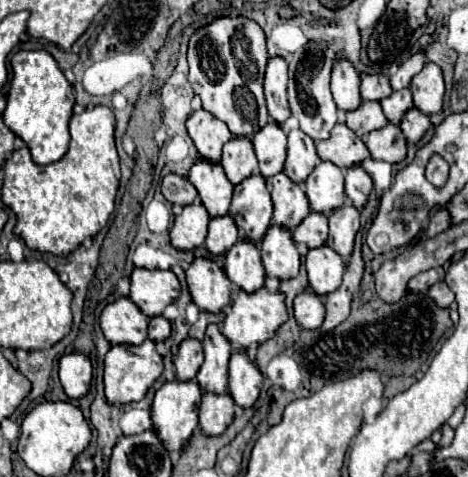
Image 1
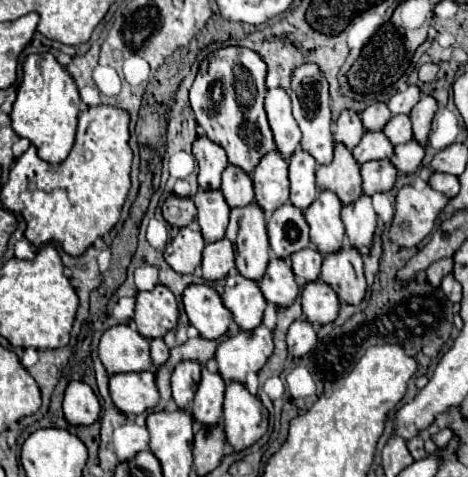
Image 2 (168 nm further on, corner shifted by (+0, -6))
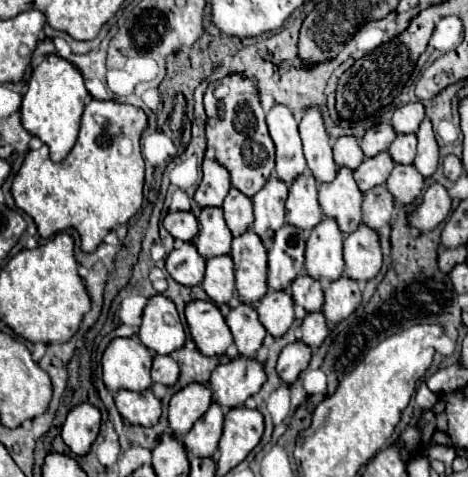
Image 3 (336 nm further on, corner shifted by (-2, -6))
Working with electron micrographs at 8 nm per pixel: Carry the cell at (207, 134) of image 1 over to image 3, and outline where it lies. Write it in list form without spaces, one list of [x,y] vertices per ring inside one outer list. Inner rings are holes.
[[[203,159],[203,181],[195,191],[199,207],[221,207],[231,187],[229,171],[215,159]]]

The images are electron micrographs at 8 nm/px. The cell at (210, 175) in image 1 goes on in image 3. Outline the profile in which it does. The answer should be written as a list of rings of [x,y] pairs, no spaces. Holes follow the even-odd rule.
[[[203,207],[199,213],[199,235],[195,239],[197,251],[211,259],[215,255],[227,255],[231,251],[231,231],[223,219],[221,207]]]

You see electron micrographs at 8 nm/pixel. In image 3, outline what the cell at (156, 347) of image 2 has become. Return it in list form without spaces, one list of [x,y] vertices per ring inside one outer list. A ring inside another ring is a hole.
[[[155,355],[151,375],[153,375],[153,381],[173,385],[179,377],[179,365],[171,355]]]

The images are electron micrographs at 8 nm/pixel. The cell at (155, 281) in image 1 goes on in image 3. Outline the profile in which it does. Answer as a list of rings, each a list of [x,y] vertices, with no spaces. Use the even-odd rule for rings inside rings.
[[[155,295],[143,309],[143,323],[139,331],[141,343],[161,355],[181,349],[185,343],[185,329],[175,309],[175,303],[165,295]]]

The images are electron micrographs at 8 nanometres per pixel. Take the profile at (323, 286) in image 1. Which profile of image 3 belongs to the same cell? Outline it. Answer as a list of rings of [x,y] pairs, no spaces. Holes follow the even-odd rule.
[[[323,311],[307,313],[305,319],[303,319],[303,325],[301,325],[301,331],[303,331],[301,341],[305,345],[309,345],[311,349],[317,349],[329,333],[329,325],[327,325],[327,319],[325,319]]]

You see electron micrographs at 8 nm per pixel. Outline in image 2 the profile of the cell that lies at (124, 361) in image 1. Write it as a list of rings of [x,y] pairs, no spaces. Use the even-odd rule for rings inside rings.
[[[149,371],[143,373],[119,373],[109,379],[111,399],[123,413],[145,413],[157,407],[159,393],[155,377]]]

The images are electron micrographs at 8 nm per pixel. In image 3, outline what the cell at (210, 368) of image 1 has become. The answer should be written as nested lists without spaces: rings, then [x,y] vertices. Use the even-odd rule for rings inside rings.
[[[211,401],[205,415],[197,419],[191,431],[181,437],[191,455],[211,457],[215,453],[223,433],[223,415],[225,415],[223,407],[217,401]]]

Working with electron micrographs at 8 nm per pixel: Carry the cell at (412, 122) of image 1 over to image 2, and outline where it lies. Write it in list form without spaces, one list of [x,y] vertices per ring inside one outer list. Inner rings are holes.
[[[413,139],[407,145],[397,145],[395,147],[391,163],[393,163],[393,167],[397,167],[399,173],[413,175],[419,169],[423,157],[425,157],[425,149]]]

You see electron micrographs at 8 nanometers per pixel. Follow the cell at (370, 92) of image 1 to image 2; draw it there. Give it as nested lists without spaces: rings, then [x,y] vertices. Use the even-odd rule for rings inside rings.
[[[375,103],[361,113],[365,131],[383,131],[383,127],[389,119],[391,119],[391,111],[387,109],[385,103]]]

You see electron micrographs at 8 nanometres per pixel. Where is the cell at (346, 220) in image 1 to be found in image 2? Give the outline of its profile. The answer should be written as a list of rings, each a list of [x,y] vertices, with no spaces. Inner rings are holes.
[[[345,247],[339,253],[325,257],[321,281],[333,287],[341,303],[359,305],[367,291],[361,253],[353,247]]]

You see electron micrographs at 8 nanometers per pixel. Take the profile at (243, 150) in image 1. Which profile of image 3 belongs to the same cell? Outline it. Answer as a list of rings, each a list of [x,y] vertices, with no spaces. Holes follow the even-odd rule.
[[[231,187],[229,195],[225,197],[225,203],[223,203],[223,213],[225,213],[225,221],[231,229],[231,233],[241,235],[253,223],[253,201],[251,201],[251,197],[243,195],[239,189]]]

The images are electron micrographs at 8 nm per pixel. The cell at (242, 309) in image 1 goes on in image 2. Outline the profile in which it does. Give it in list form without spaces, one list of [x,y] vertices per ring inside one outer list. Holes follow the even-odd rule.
[[[259,325],[251,333],[239,331],[235,337],[221,341],[215,353],[217,371],[225,383],[245,383],[247,373],[259,373],[267,357],[273,353],[273,333]]]

